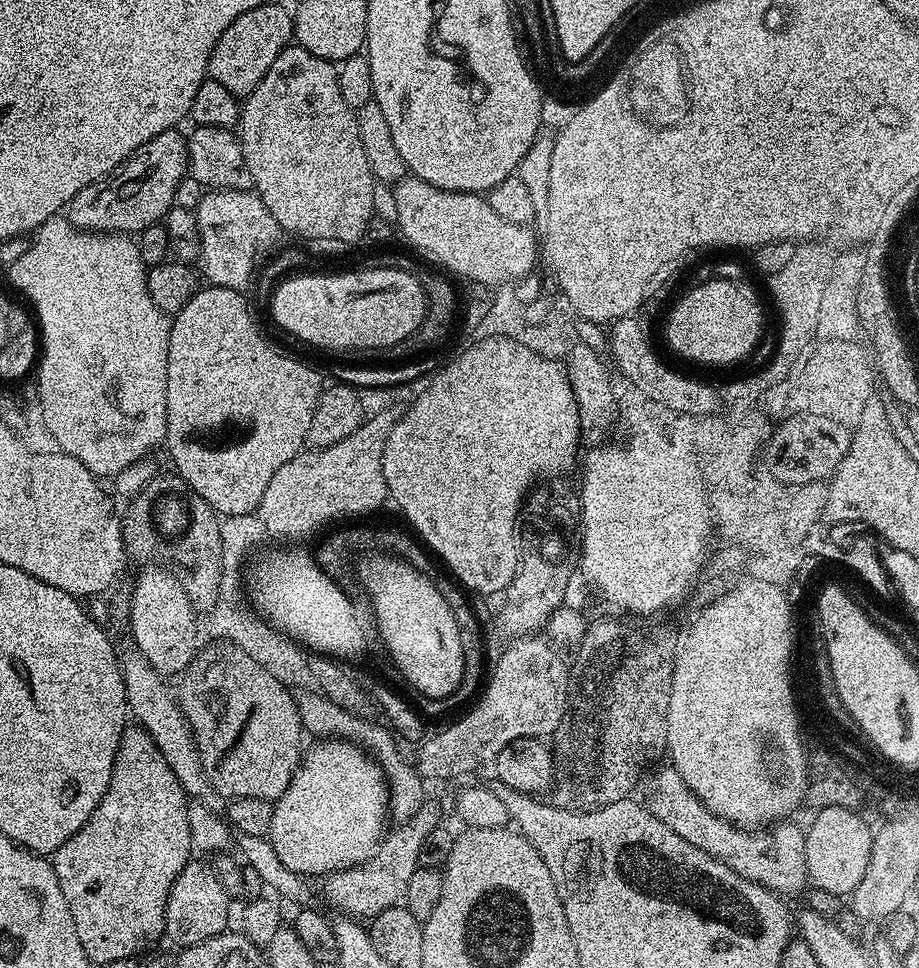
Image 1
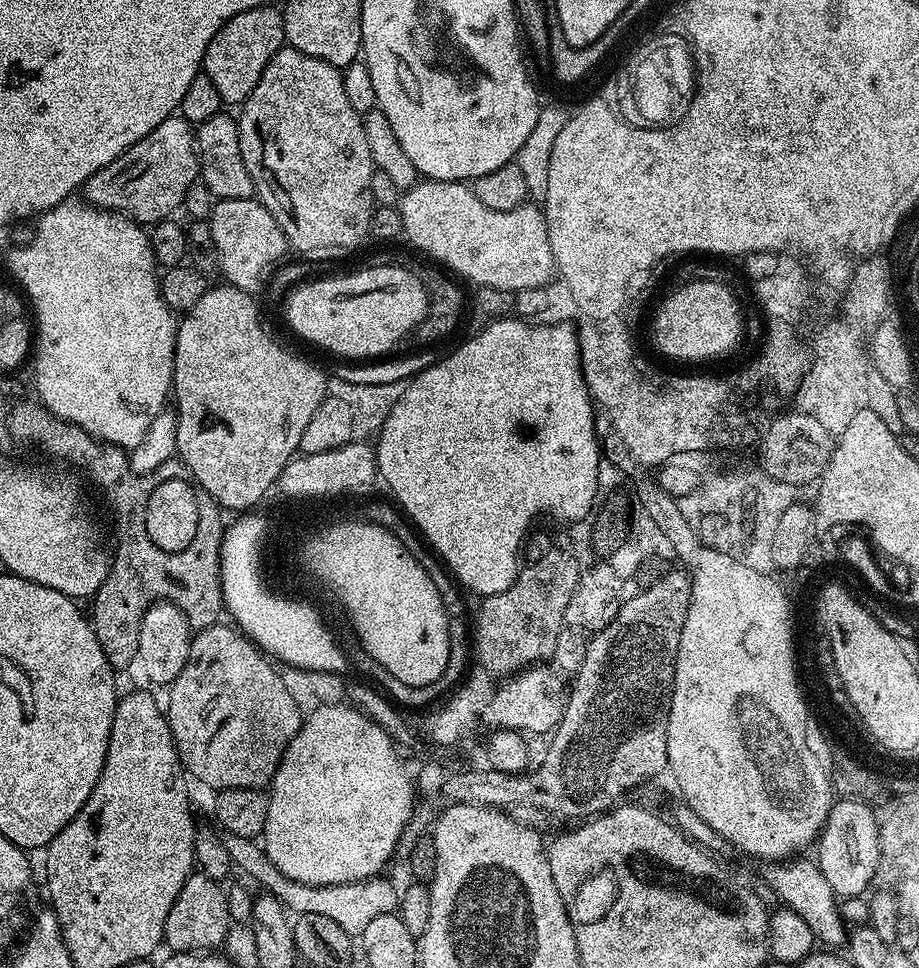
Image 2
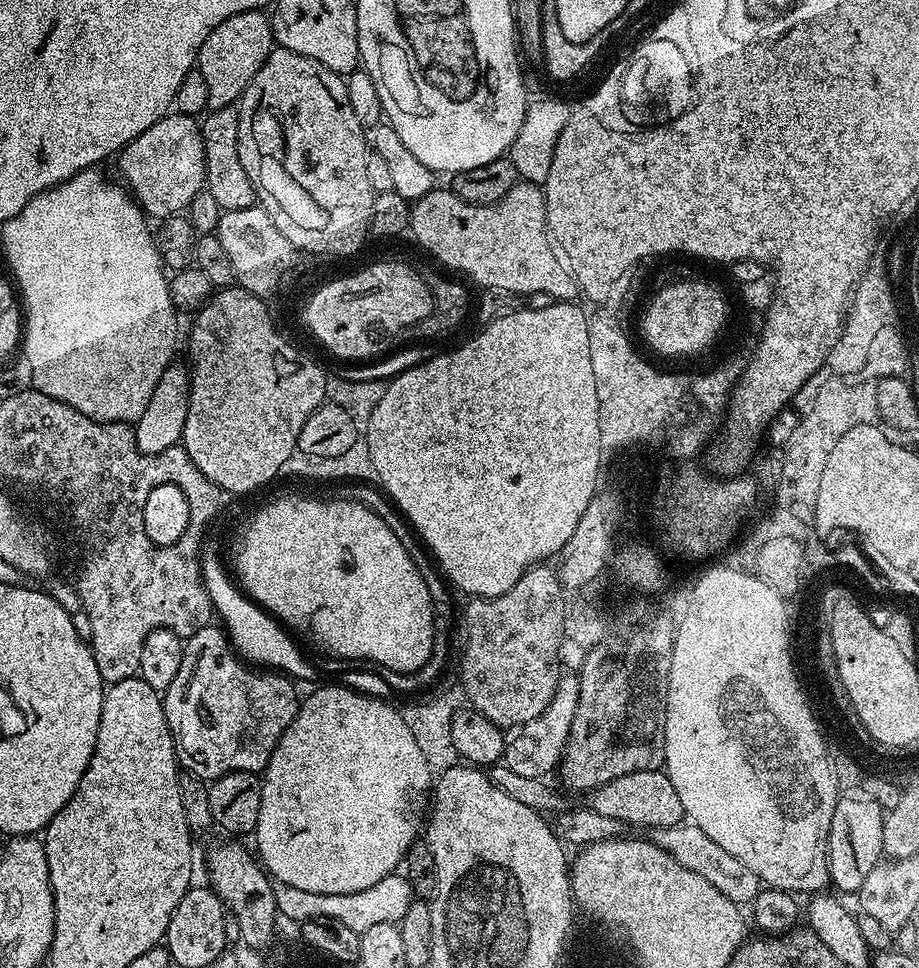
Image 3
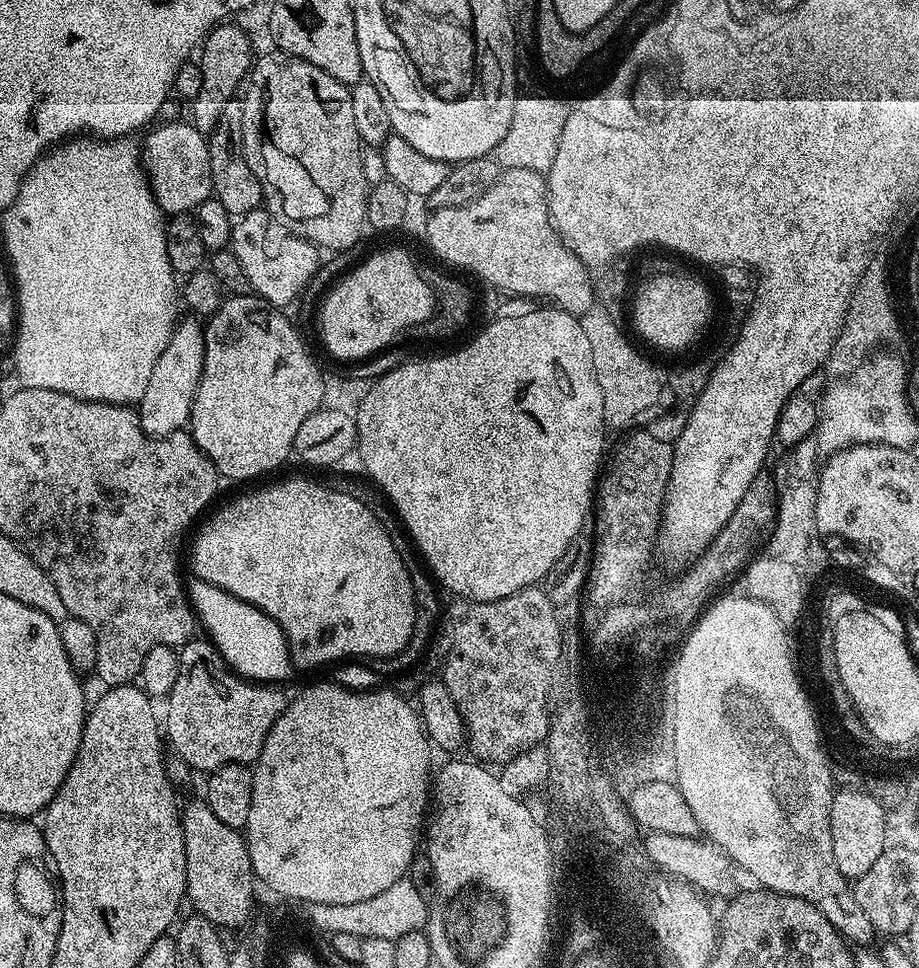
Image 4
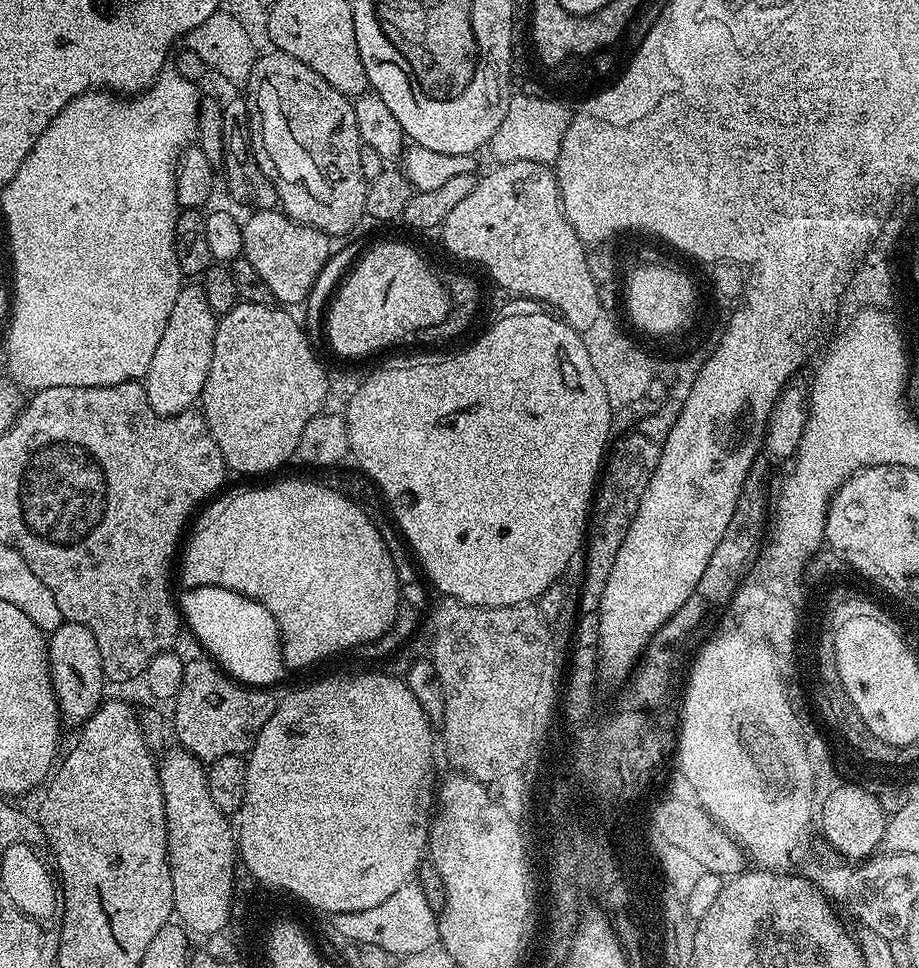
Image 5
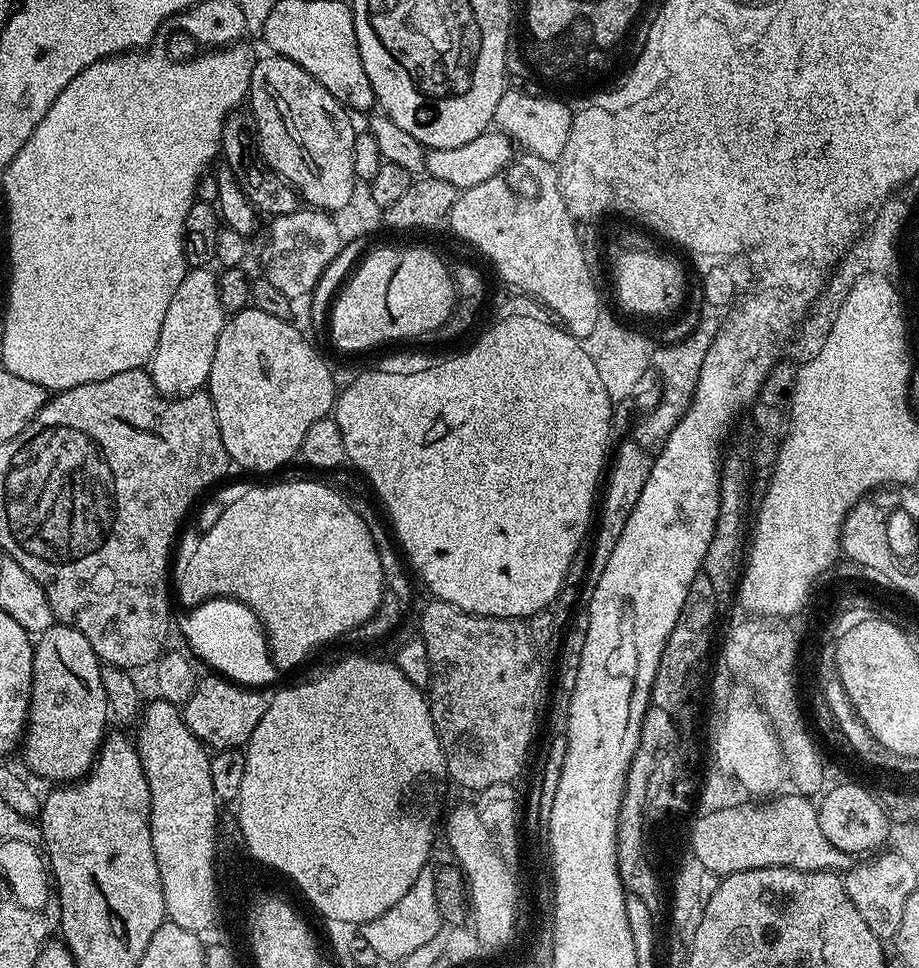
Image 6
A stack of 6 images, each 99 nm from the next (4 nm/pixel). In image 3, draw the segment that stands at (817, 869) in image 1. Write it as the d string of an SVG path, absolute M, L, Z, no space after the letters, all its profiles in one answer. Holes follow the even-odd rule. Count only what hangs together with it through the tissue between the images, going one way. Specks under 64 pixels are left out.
M837 802L834 810L834 822L830 822L830 838L828 839L828 869L830 884L837 893L859 893L862 882L866 882L866 874L881 863L885 855L883 848L884 812L876 812L872 804L848 804Z

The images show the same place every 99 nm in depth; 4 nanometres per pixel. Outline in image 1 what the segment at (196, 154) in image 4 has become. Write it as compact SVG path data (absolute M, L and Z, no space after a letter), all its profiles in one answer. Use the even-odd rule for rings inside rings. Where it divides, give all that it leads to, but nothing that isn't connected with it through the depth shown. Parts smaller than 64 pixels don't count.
M171 128L138 146L101 180L86 186L86 190L78 190L66 209L67 219L85 232L139 234L146 226L163 221L175 205L178 182L186 175L189 175L188 141L183 131Z

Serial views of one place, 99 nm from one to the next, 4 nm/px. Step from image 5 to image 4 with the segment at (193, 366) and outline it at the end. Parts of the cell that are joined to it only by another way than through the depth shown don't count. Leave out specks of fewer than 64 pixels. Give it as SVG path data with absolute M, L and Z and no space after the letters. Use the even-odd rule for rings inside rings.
M181 319L173 328L162 358L154 362L154 374L150 374L146 394L138 402L140 425L148 436L172 436L187 429L192 419L192 403L204 369L204 324L199 319L191 319Z

